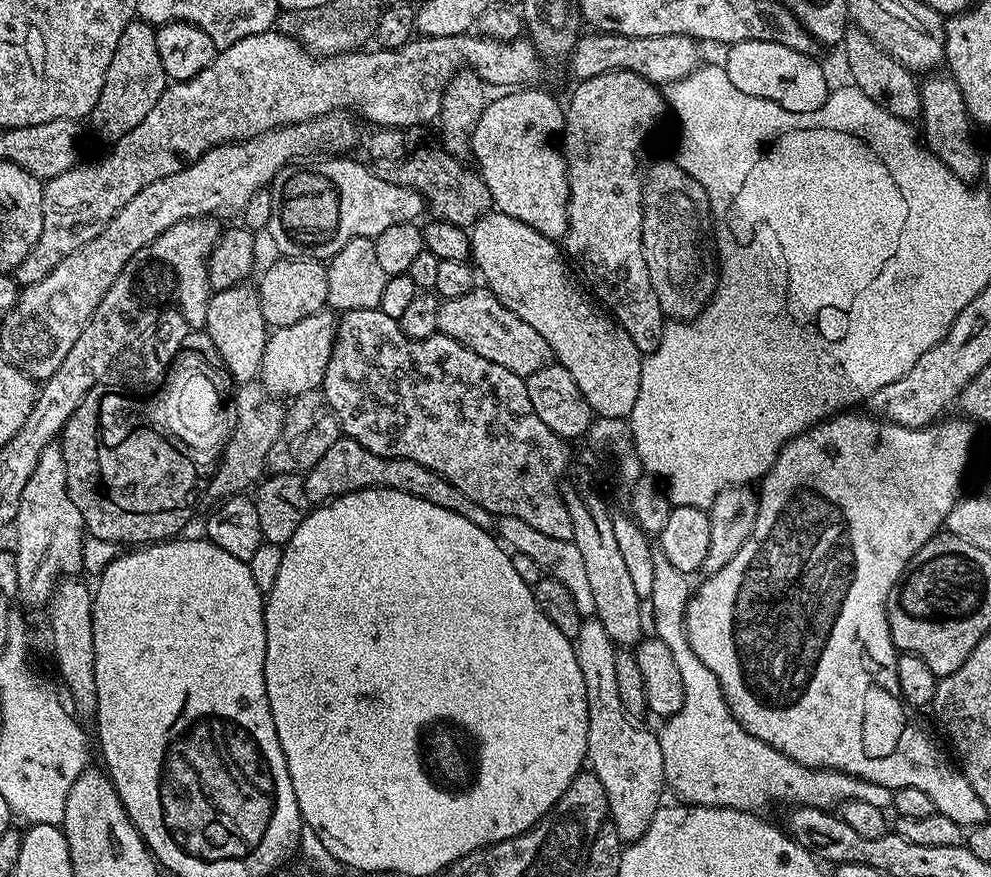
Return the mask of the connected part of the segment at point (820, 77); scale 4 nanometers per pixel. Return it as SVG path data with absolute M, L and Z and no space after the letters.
M738 42L727 49L728 57L722 60L722 66L742 90L742 94L754 94L754 98L766 98L782 110L791 112L813 112L828 100L830 85L824 68L815 59L815 55L798 50L778 42Z

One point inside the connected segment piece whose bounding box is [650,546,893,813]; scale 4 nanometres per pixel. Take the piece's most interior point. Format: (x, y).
(709, 758)

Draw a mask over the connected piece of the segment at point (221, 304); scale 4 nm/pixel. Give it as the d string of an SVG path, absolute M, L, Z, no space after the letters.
M241 282L239 284L232 284L221 292L212 292L208 298L206 322L203 326L203 331L207 332L210 342L214 342L214 346L218 350L223 371L231 379L233 376L236 379L235 383L237 385L251 384L259 377L260 367L262 366L262 350L266 350L266 342L270 335L268 323L262 318L260 293L253 285L252 288L250 285L251 283Z

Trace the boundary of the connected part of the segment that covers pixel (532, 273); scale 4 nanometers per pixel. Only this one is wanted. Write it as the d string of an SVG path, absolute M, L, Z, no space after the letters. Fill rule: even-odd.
M495 210L472 225L470 239L472 241L470 260L479 279L483 281L489 292L496 295L498 302L506 306L506 310L514 310L514 314L518 314L522 322L534 326L534 330L538 330L538 334L546 338L555 363L570 370L570 378L578 382L578 390L582 390L582 398L586 398L593 413L605 420L624 420L631 414L634 410L634 402L640 400L642 354L638 346L634 346L630 334L626 334L623 326L616 323L603 307L594 303L585 285L577 279L573 269L566 263L561 249L553 241L538 234L538 230L526 226L526 222L518 222L518 218L510 218Z

